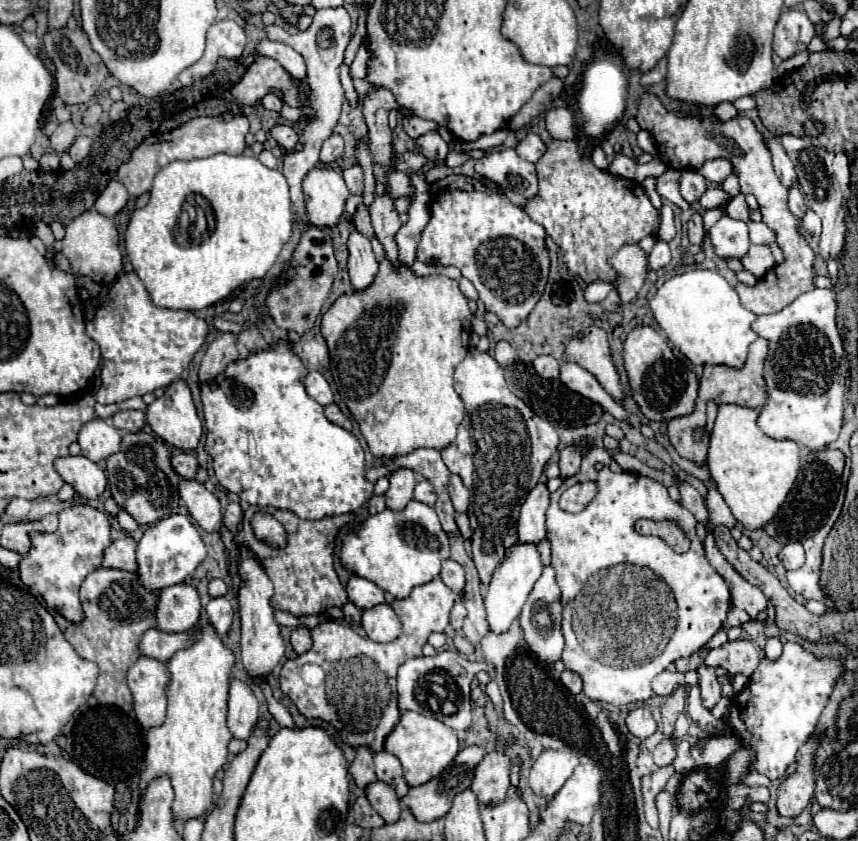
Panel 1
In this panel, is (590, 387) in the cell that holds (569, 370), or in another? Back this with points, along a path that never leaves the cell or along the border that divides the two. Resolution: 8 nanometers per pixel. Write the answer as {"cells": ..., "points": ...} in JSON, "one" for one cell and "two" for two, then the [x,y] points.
{"cells":"one","points":[[581,382]]}

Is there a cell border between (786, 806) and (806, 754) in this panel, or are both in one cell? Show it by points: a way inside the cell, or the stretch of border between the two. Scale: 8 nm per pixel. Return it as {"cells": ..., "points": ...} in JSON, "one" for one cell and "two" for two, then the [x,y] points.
{"cells":"one","points":[[798,780]]}

